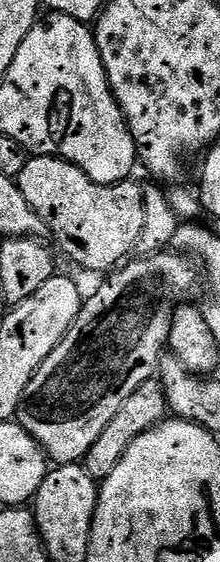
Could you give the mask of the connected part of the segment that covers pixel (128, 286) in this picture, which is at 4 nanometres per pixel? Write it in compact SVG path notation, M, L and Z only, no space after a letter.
M161 251L150 256L138 255L127 260L117 271L111 272L105 278L107 281L91 297L89 294L83 300L78 318L28 383L16 418L24 431L28 431L32 439L36 439L36 443L55 466L79 464L92 443L100 439L104 427L112 423L116 411L120 411L120 407L128 403L128 395L132 395L136 387L157 374L158 364L170 344L174 312L189 302L186 300L193 295L198 277L200 281L199 270L197 269L197 273L194 266L195 262L189 256L177 251Z

